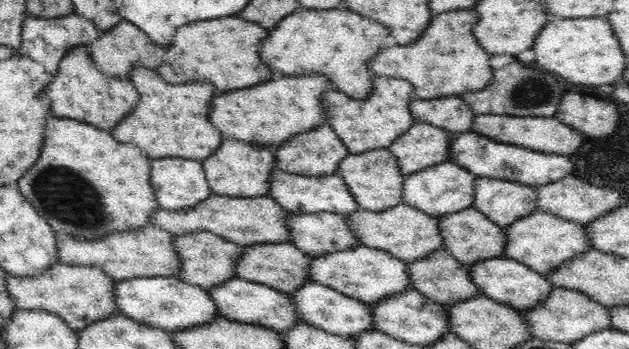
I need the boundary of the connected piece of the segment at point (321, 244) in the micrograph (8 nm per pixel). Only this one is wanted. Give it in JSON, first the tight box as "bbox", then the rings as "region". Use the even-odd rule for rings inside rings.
{"bbox":[285,213,362,256],"region":[[[290,213],[285,223],[290,229],[291,244],[308,256],[336,254],[362,245],[341,214]]]}

